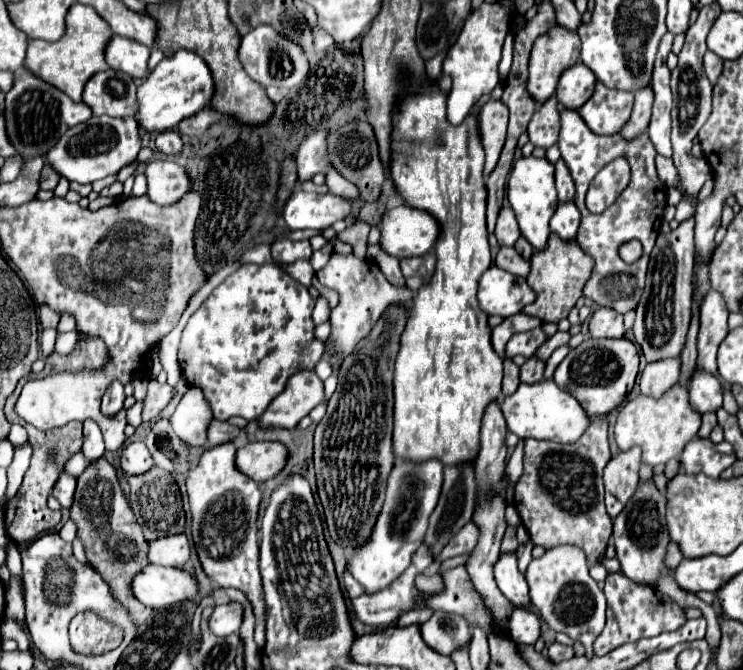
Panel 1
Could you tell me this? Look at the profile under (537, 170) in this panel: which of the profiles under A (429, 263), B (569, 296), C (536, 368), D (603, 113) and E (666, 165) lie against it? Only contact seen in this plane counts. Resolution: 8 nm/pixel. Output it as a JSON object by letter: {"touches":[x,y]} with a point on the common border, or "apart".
{"A":"apart","B":{"touches":[545,246]},"C":"apart","D":"apart","E":"apart"}

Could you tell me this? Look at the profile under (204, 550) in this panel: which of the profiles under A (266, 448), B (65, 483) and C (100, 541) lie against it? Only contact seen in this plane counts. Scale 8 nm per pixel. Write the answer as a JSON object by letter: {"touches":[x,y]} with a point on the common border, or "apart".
{"A":{"touches":[243,472]},"B":"apart","C":"apart"}

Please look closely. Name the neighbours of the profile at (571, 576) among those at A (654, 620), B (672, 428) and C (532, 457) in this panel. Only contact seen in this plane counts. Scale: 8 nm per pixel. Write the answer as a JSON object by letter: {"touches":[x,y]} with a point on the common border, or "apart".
{"A":{"touches":[604,621]},"B":"apart","C":{"touches":[574,546]}}

